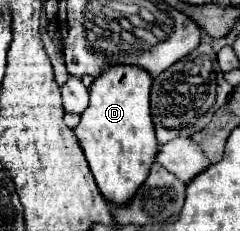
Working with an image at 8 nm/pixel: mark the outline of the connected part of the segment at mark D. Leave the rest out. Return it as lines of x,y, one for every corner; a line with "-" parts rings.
112,65
88,87
90,103
74,127
96,185
110,201
128,201
148,177
158,141
150,119
152,77
138,65

